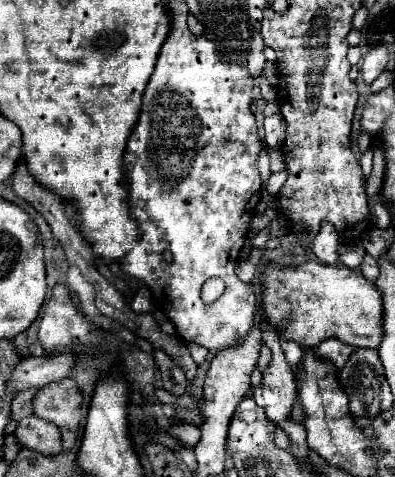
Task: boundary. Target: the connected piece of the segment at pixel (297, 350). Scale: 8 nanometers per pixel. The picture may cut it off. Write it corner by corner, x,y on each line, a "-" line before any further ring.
278,332
281,348
284,352
286,361
291,368
297,367
303,355
302,347
291,340
284,338
282,332

